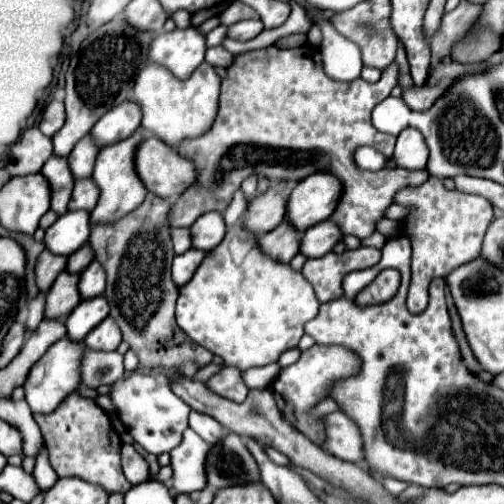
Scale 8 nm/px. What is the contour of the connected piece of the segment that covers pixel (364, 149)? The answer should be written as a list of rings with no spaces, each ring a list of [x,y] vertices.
[[[367,145],[359,147],[355,151],[354,159],[355,165],[359,169],[367,169],[367,171],[379,171],[387,163],[387,157],[383,153],[379,153],[377,149],[367,147]]]

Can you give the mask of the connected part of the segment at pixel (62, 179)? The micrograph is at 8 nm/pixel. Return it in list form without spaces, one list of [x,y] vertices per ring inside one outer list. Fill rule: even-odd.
[[[53,155],[41,169],[41,173],[51,181],[51,209],[55,209],[59,215],[67,211],[67,203],[71,199],[73,191],[73,175],[67,163],[67,157]]]

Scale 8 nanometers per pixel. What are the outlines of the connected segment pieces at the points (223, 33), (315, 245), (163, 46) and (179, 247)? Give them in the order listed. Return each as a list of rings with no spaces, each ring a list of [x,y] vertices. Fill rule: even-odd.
[[[219,25],[211,33],[207,33],[207,45],[209,47],[219,47],[219,45],[223,45],[225,39],[227,39],[227,27],[225,25]]]
[[[331,219],[317,223],[315,227],[309,227],[303,231],[303,245],[301,253],[307,257],[323,257],[333,251],[333,247],[343,239],[343,233],[339,225]]]
[[[195,27],[159,33],[151,43],[149,59],[165,65],[175,77],[187,79],[205,59],[205,35]]]
[[[171,229],[171,239],[173,239],[177,255],[191,249],[191,231],[189,229]]]

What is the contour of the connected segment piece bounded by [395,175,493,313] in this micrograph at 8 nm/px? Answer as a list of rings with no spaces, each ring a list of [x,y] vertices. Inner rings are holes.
[[[429,177],[427,183],[415,189],[401,189],[395,195],[395,203],[407,205],[411,215],[403,221],[403,233],[411,237],[413,243],[413,259],[411,259],[411,285],[407,307],[411,313],[425,311],[429,303],[429,283],[435,277],[447,277],[455,267],[471,261],[481,251],[481,237],[493,217],[493,207],[485,197],[479,195],[465,195],[457,189],[447,191],[443,181],[437,177]],[[479,229],[479,231],[477,231]]]

